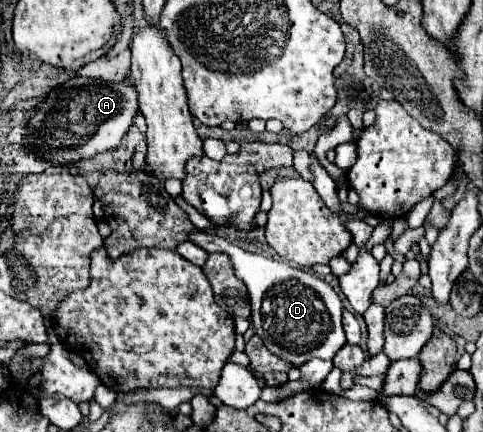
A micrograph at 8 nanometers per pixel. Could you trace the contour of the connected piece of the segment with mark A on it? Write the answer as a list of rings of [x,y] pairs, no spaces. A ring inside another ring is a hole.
[[[76,77],[62,87],[50,91],[28,117],[26,147],[30,153],[56,165],[74,163],[82,157],[94,157],[120,145],[134,115],[138,113],[136,89],[130,81],[108,83]]]

